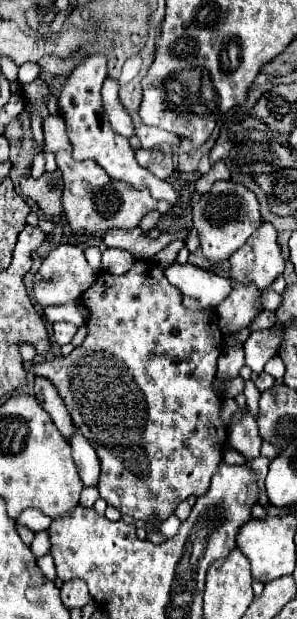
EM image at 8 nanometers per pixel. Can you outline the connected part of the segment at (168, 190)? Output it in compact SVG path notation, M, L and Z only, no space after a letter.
M91 55L87 59L83 59L83 63L67 77L65 87L61 91L59 109L63 113L63 119L67 123L67 131L69 131L71 143L73 143L73 157L75 159L93 159L107 171L107 175L111 179L125 181L133 189L149 189L153 199L167 199L169 203L175 203L173 187L167 181L153 177L153 173L149 173L147 169L143 169L137 163L129 141L115 135L113 129L109 127L109 121L103 115L103 105L101 105L101 85L107 77L105 65L107 65L107 61L103 55Z

